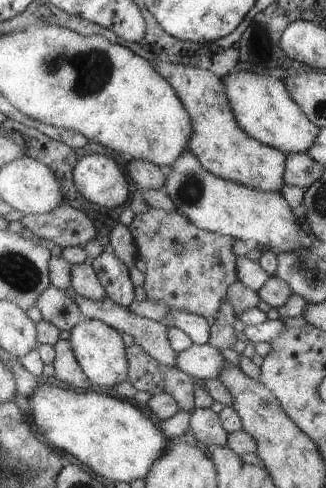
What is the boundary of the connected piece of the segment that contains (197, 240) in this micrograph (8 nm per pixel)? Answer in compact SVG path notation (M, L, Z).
M152 208L142 214L135 214L135 219L128 224L127 228L134 238L139 259L146 265L143 279L146 298L152 302L162 302L168 308L186 310L190 314L202 316L208 327L212 326L212 340L228 340L228 346L231 348L238 340L233 328L236 316L232 306L226 300L228 286L238 281L236 277L237 253L233 250L234 239L196 228L178 211L164 212L164 210Z

